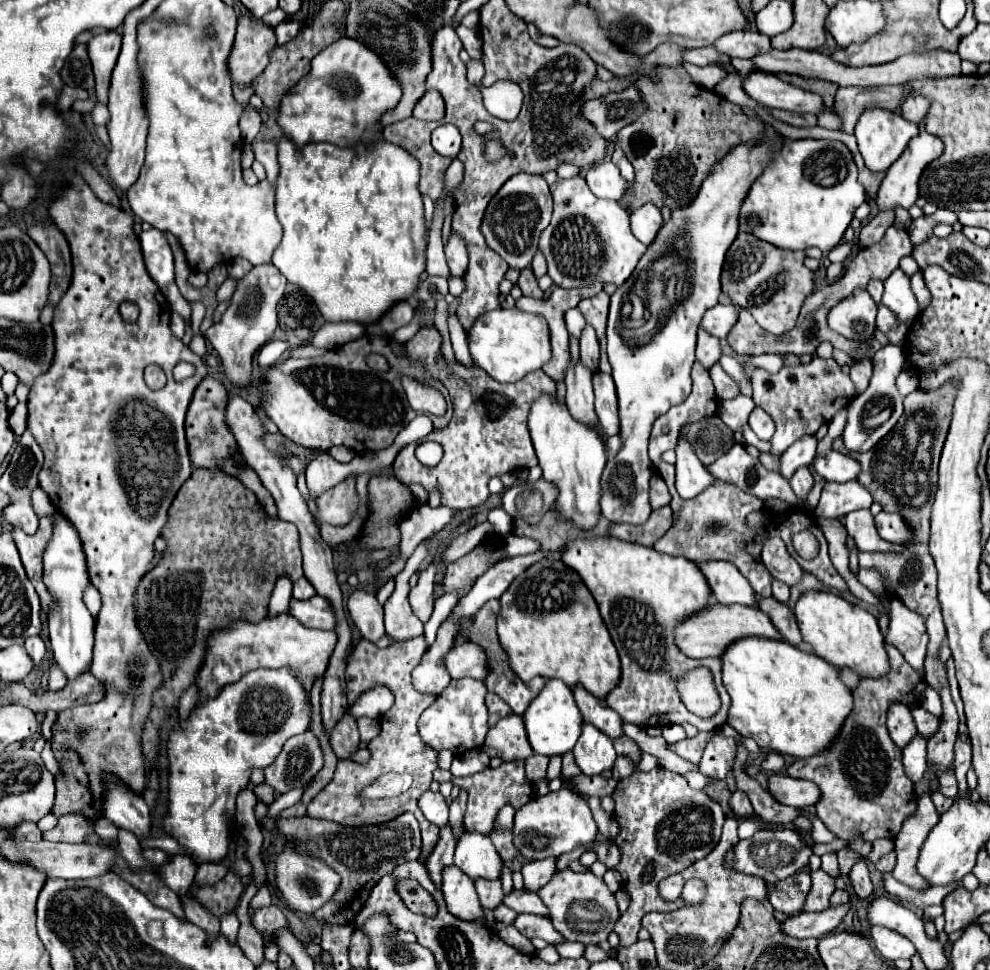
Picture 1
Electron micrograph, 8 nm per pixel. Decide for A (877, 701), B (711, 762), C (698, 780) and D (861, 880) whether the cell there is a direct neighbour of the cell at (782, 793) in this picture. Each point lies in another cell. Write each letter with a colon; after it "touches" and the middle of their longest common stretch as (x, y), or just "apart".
A: touches (808, 780)
B: apart
C: apart
D: apart

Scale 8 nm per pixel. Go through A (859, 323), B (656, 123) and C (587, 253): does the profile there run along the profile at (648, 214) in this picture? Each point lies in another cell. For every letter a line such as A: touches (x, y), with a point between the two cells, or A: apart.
A: apart
B: touches (645, 204)
C: touches (632, 231)

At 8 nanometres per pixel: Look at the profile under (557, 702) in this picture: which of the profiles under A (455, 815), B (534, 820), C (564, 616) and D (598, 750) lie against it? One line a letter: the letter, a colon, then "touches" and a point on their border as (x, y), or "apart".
A: apart
B: apart
C: touches (560, 680)
D: touches (578, 737)

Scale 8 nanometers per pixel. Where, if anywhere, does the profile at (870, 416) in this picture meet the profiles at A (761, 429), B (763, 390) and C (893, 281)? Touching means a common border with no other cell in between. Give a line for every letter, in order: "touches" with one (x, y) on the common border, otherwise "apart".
A: apart
B: touches (852, 400)
C: touches (895, 344)

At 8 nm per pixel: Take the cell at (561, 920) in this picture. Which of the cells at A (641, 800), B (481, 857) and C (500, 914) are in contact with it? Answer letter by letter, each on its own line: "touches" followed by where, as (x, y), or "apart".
A: touches (615, 922)
B: apart
C: apart

